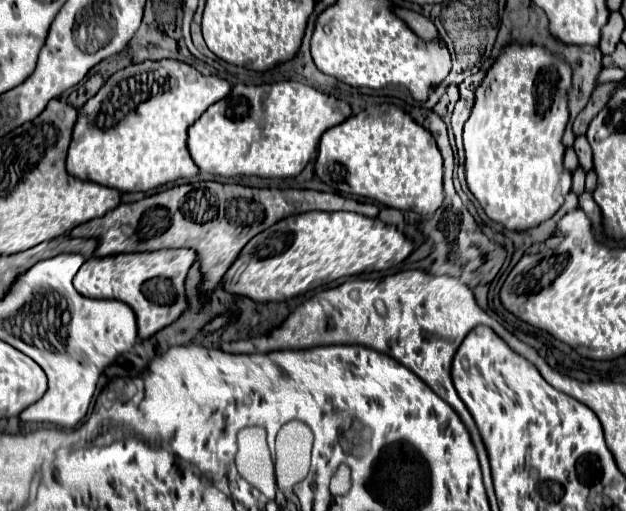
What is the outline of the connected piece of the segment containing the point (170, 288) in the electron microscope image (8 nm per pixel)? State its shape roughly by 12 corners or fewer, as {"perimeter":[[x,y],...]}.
{"perimeter":[[194,249],[90,257],[74,287],[148,339],[188,307]]}

